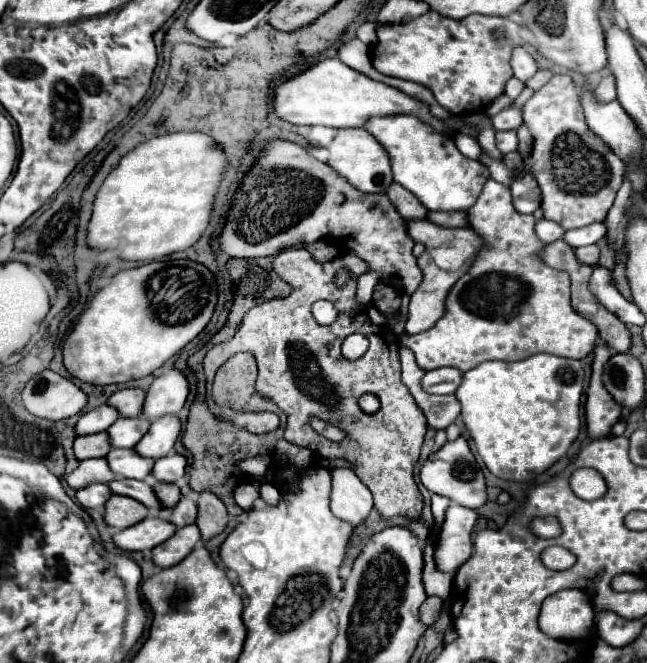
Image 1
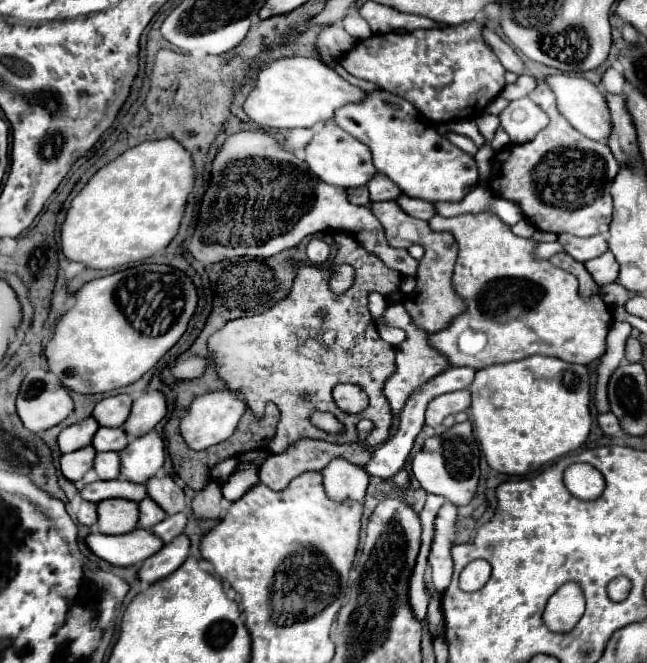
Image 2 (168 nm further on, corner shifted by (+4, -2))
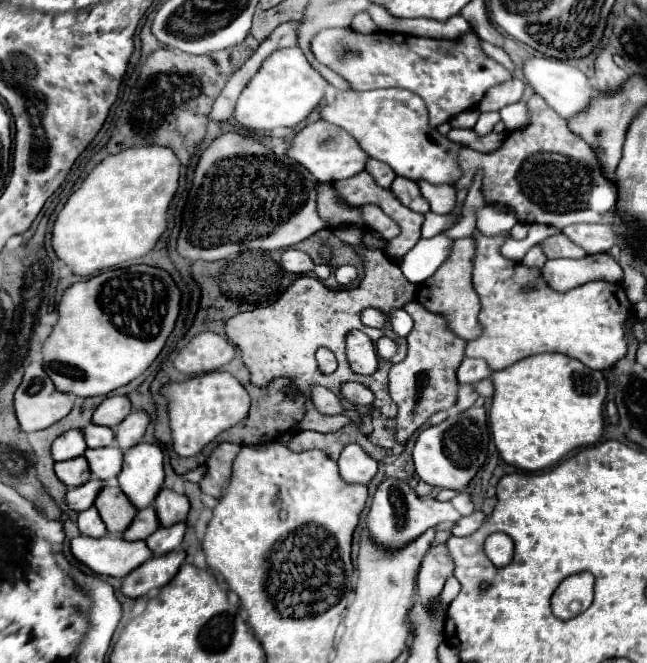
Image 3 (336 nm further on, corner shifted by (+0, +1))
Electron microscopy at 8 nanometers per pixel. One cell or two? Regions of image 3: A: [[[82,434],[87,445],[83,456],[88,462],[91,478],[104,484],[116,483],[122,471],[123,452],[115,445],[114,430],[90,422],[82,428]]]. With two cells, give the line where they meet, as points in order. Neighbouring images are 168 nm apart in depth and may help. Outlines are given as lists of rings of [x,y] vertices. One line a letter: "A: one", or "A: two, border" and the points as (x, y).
A: two, border (114, 444), (100, 446), (87, 448)

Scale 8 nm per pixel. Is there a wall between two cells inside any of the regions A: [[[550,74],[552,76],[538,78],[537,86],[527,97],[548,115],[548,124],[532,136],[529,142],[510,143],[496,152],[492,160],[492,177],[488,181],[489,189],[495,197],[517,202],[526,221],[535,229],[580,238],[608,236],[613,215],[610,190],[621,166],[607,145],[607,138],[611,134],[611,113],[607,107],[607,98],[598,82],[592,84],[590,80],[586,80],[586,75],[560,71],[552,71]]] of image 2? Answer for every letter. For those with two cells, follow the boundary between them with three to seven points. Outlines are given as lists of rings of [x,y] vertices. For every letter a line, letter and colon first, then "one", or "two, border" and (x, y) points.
A: two, border (544, 77), (544, 81), (555, 97), (558, 111), (581, 133), (591, 139), (606, 143)

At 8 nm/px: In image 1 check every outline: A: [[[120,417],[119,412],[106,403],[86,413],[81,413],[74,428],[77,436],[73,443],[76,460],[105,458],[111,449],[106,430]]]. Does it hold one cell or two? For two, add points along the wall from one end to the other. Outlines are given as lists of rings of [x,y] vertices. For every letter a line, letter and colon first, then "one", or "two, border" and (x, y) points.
A: two, border (105, 432), (101, 431), (77, 437)

